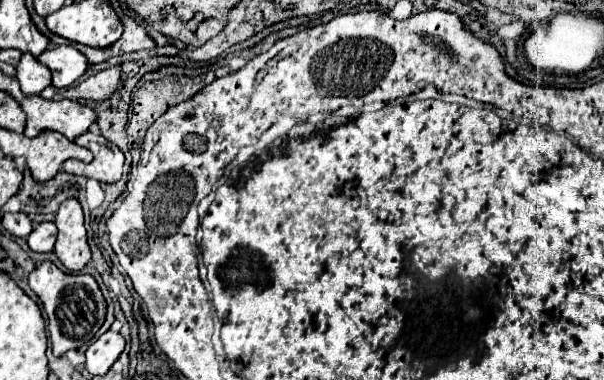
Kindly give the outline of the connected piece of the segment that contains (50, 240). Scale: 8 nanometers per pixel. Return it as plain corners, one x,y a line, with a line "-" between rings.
44,221
40,225
34,227
34,231
28,235
28,247
32,251
52,251
54,249
54,241
56,241
56,225
52,221

